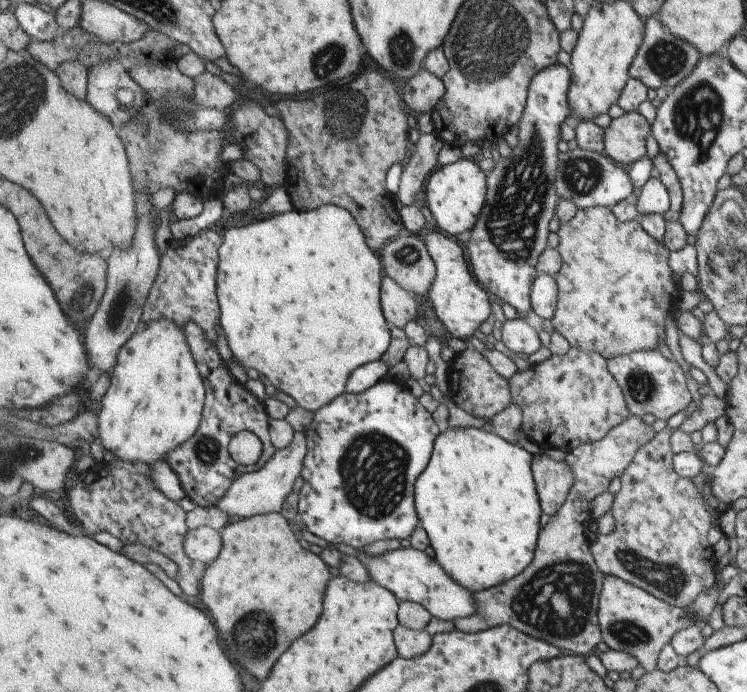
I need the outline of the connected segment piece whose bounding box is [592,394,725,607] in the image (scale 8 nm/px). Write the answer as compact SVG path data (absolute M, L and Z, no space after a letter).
M713 394L703 395L699 406L685 417L683 422L675 429L662 428L655 433L653 440L649 440L643 448L636 452L635 458L629 463L627 470L620 477L621 487L614 494L611 507L615 516L616 526L609 534L597 534L592 544L593 556L601 572L606 576L619 576L621 580L649 592L670 605L689 607L701 594L711 588L717 572L717 561L712 556L711 546L705 536L712 526L713 515L707 512L704 496L713 496L709 492L710 474L699 492L691 482L691 478L677 476L672 467L671 432L679 429L690 435L699 432L707 423L713 423L719 416L724 415L725 400L719 400Z

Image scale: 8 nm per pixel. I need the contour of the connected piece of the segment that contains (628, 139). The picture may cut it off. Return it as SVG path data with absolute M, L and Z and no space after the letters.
M631 111L624 112L618 118L613 119L613 124L605 130L606 154L609 155L617 164L628 167L643 158L645 154L645 134L649 132L649 124L645 130L645 117L640 113Z

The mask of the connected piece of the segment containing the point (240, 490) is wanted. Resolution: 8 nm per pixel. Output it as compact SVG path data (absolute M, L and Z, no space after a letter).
M296 432L293 442L269 459L269 462L253 473L239 476L229 492L217 502L216 506L225 510L233 519L246 519L252 516L261 516L264 514L281 513L285 500L289 498L295 486L295 480L302 476L304 460L308 452L307 433Z

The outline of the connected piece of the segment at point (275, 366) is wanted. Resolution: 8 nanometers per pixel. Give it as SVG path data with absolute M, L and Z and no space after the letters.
M324 205L312 211L294 209L291 212L253 222L253 224L233 226L224 232L219 256L217 292L221 307L220 326L226 335L233 358L239 360L247 368L254 368L259 374L265 374L270 384L291 396L299 407L316 413L320 408L331 404L347 391L347 380L353 372L365 364L381 360L385 352L389 350L393 335L382 308L382 260L379 260L375 256L375 251L371 250L366 234L349 210L337 205Z

